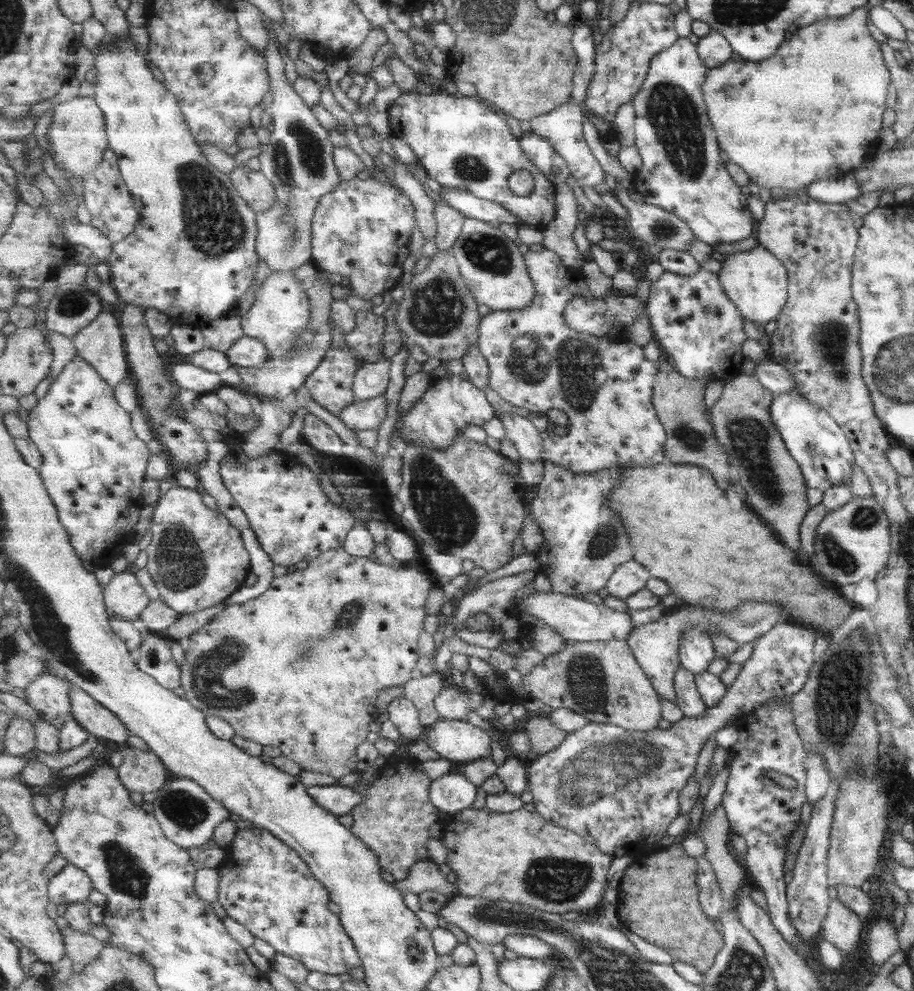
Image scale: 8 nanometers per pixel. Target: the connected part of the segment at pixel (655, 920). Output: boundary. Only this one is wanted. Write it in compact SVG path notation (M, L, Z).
M675 841L674 844L666 844L665 851L653 852L652 856L641 856L641 860L637 860L637 863L632 864L630 869L626 871L626 877L624 877L622 885L618 888L617 898L619 898L619 906L621 906L620 914L622 915L624 925L627 926L631 932L634 932L647 942L664 949L673 959L690 964L697 969L701 975L707 973L709 968L712 968L714 959L724 944L723 936L720 931L715 929L713 922L708 919L708 916L704 916L704 911L700 903L700 888L698 886L698 862L693 856L689 856L689 853L683 848L681 842Z

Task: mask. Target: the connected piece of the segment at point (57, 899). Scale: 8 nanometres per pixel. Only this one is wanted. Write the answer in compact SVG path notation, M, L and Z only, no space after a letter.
M69 863L50 879L48 889L51 903L66 905L76 902L88 903L94 884L84 870Z

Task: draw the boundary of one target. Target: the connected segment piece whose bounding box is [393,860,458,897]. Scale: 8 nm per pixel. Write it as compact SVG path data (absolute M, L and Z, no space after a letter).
M422 860L415 863L409 871L409 876L402 881L393 882L401 892L411 892L420 895L426 890L436 890L441 894L455 897L458 894L458 886L451 883L446 876L439 872L439 865L430 860Z

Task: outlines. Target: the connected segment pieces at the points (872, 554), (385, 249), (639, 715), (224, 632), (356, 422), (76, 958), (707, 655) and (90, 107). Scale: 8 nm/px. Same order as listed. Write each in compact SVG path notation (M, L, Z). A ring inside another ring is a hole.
M871 496L851 497L849 502L825 513L815 529L812 552L814 572L838 587L860 580L873 581L889 558L889 522L881 505Z
M355 177L343 180L339 187L321 199L313 218L312 258L317 271L327 271L348 278L355 295L365 300L391 291L406 281L403 264L409 258L411 234L417 227L415 205L411 197L403 192L393 181L381 182L377 179L360 180Z
M626 640L581 642L569 641L559 653L545 658L540 664L529 669L529 675L523 677L518 691L522 700L537 699L555 709L570 709L600 724L620 725L631 731L653 731L663 720L660 694L653 687L648 674L633 654Z
M344 547L329 550L327 552L321 553L316 559L309 561L308 566L305 569L296 569L292 573L286 573L285 575L281 575L275 577L272 582L272 587L262 594L258 596L256 599L251 599L249 602L245 604L234 604L234 605L226 605L226 609L219 614L214 616L214 619L203 628L200 628L197 632L193 633L188 641L188 648L185 649L187 658L181 665L181 670L183 670L182 675L182 689L185 691L184 698L195 708L200 709L201 712L205 712L205 715L213 715L219 716L219 718L223 718L223 720L227 720L233 729L236 731L236 735L243 736L248 738L249 740L254 740L258 744L263 744L265 746L273 746L274 748L279 748L281 752L283 752L283 756L287 756L290 760L297 762L304 771L313 771L313 772L321 772L325 774L330 774L335 778L341 778L341 776L347 776L347 774L351 774L351 772L358 772L358 749L363 745L367 740L367 734L369 734L369 724L371 722L375 722L375 718L373 718L373 712L377 712L378 710L353 710L353 708L375 708L378 704L379 694L385 688L391 688L392 686L403 686L406 683L409 683L411 679L411 674L413 674L413 670L415 670L415 666L417 666L417 660L419 660L419 636L423 634L425 630L425 626L423 626L423 620L425 620L425 616L427 616L428 612L426 609L427 599L429 598L429 592L433 590L433 587L440 584L439 580L433 580L431 578L431 574L428 571L419 571L414 567L402 567L402 566L393 566L391 564L381 563L379 560L370 560L367 557L355 556L352 553L347 552Z
M384 395L365 401L357 401L347 405L340 414L340 420L349 428L373 430L379 428L387 418L387 400Z
M71 926L64 928L62 933L66 951L75 964L89 966L88 964L97 960L104 950L104 942L89 933L78 931Z
M693 627L684 632L680 642L680 659L686 669L698 675L716 656L710 638L703 629Z
M76 96L69 102L55 106L48 134L56 166L71 172L80 183L103 162L104 152L110 147L106 131L106 116L95 97Z

